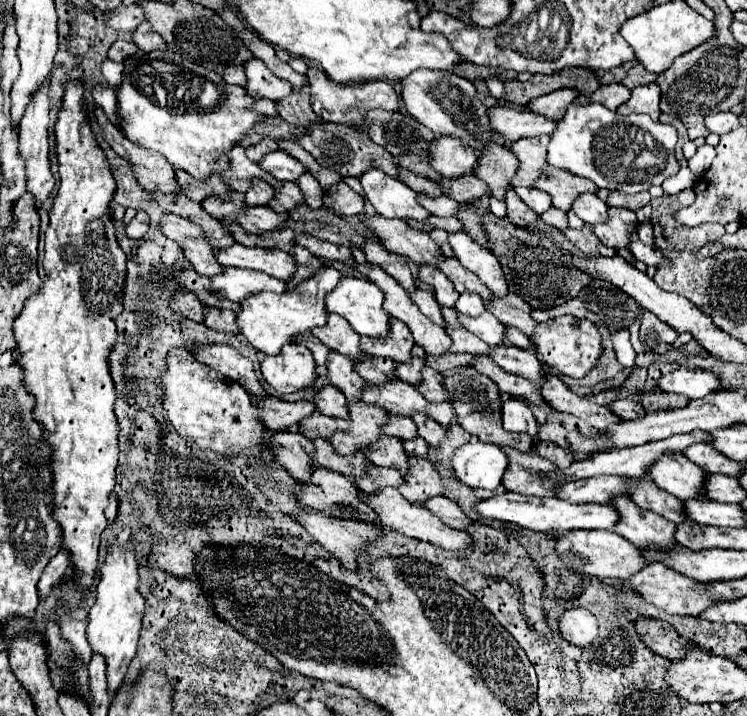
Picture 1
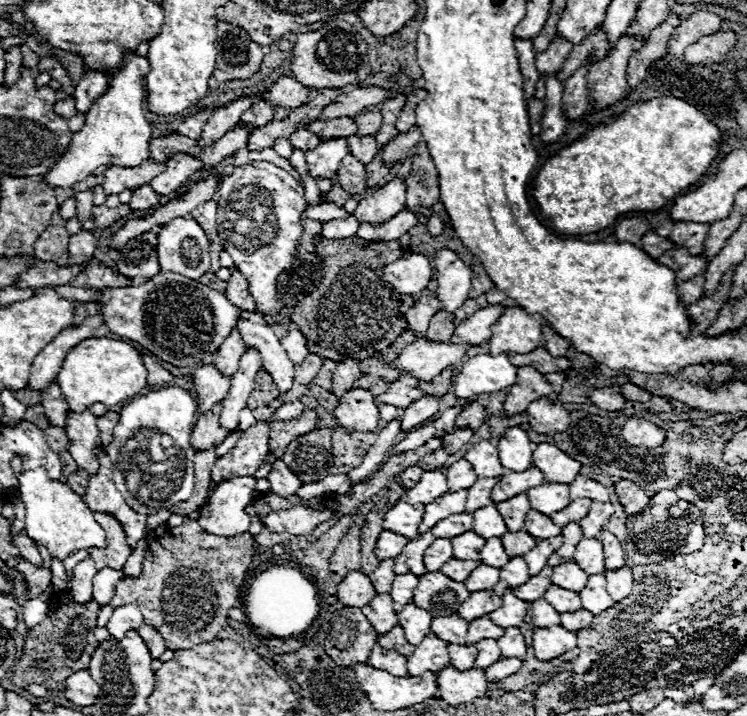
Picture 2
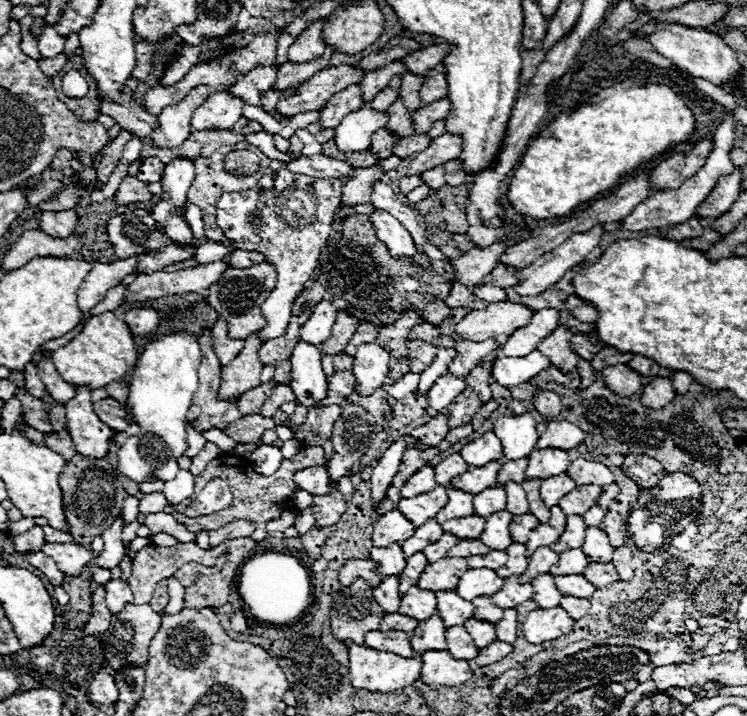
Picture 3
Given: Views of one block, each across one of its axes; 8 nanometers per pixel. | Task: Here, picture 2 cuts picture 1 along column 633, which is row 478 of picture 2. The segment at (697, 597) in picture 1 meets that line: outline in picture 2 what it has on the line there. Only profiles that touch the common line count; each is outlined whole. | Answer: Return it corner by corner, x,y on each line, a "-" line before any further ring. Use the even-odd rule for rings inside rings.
576,476
576,480
570,484
570,496
572,500
578,500
578,498
590,498
590,500
600,500
600,502
608,502
608,490
596,482
596,480
590,480
586,476

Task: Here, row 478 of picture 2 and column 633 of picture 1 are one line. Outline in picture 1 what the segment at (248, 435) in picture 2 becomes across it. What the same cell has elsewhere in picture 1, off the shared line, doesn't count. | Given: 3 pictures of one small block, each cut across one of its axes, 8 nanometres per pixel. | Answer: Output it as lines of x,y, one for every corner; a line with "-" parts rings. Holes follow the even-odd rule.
608,208
606,224
594,224
594,234
608,248
626,248
630,232
636,230
636,214
626,208

